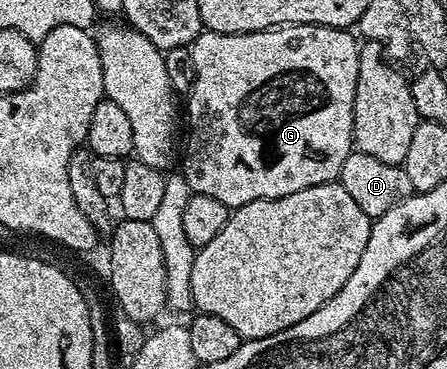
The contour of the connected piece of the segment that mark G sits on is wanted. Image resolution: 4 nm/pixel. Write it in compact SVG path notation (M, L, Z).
M282 25L276 29L265 29L261 33L210 33L202 31L191 46L193 58L195 59L195 79L193 87L187 94L189 100L189 142L183 145L183 165L185 161L185 170L183 176L189 184L190 194L198 193L199 195L211 195L211 199L219 199L229 210L237 209L247 203L255 203L263 199L279 199L287 195L295 195L295 191L303 191L303 187L315 187L328 181L337 181L343 171L343 159L347 159L349 153L354 152L353 147L353 108L355 107L355 83L359 79L359 41L352 37L349 29L333 29L330 25Z

